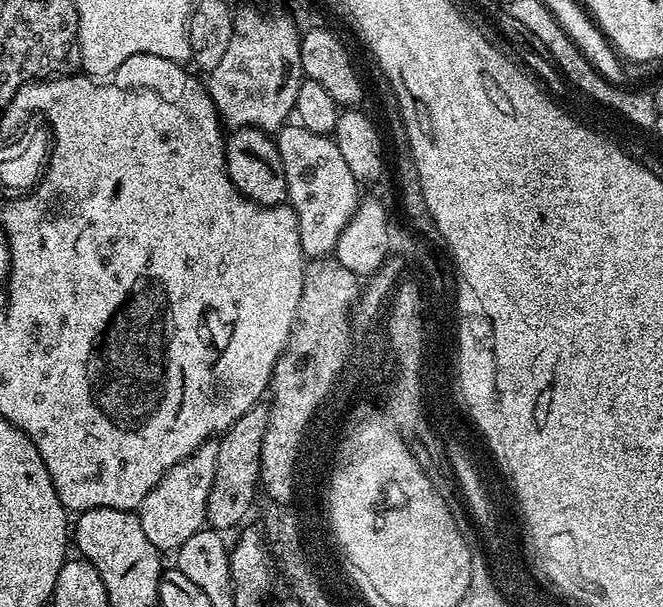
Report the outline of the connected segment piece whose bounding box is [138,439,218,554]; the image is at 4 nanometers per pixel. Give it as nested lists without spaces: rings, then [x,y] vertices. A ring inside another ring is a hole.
[[[207,440],[194,454],[175,464],[167,474],[146,494],[140,503],[138,515],[146,538],[161,554],[175,553],[188,538],[205,527],[208,519],[208,499],[214,486],[214,472],[218,470],[218,443]]]

